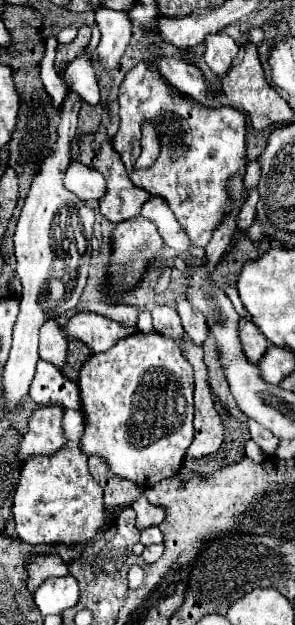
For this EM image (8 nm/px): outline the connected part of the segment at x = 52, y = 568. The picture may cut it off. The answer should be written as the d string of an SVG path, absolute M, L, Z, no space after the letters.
M36 556L28 562L28 590L30 594L40 588L40 584L52 576L64 576L68 566L58 556Z

